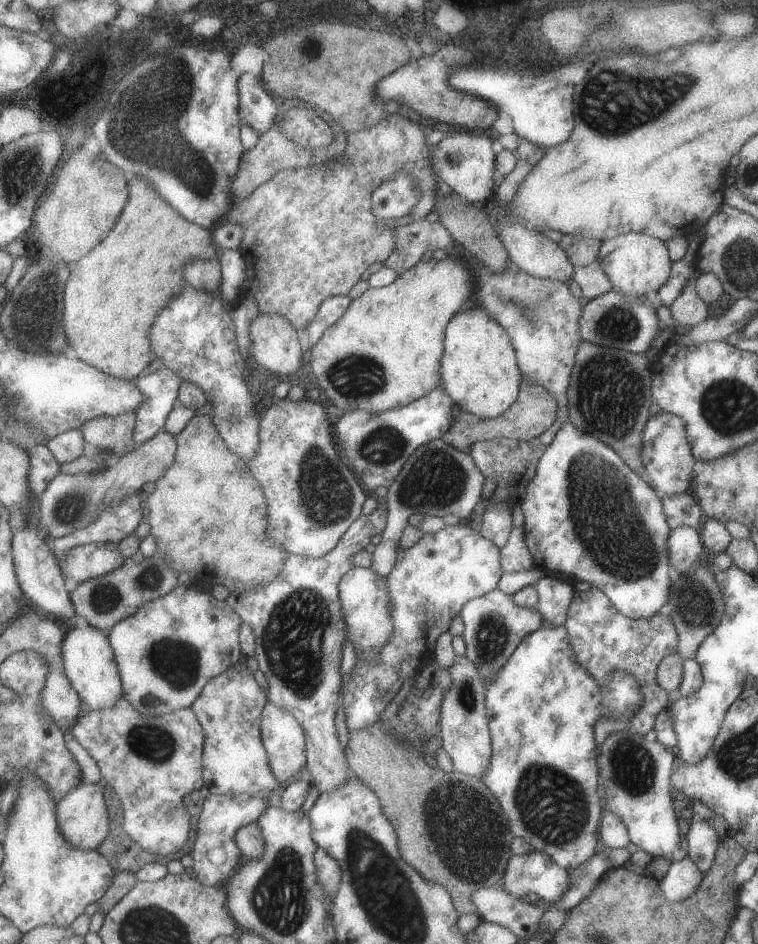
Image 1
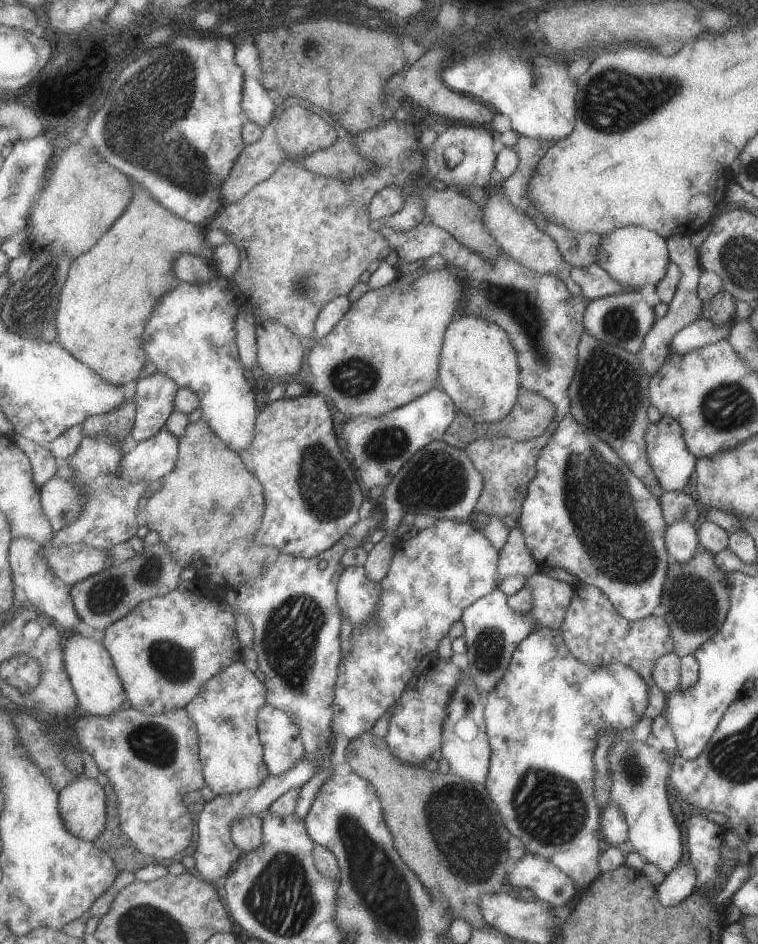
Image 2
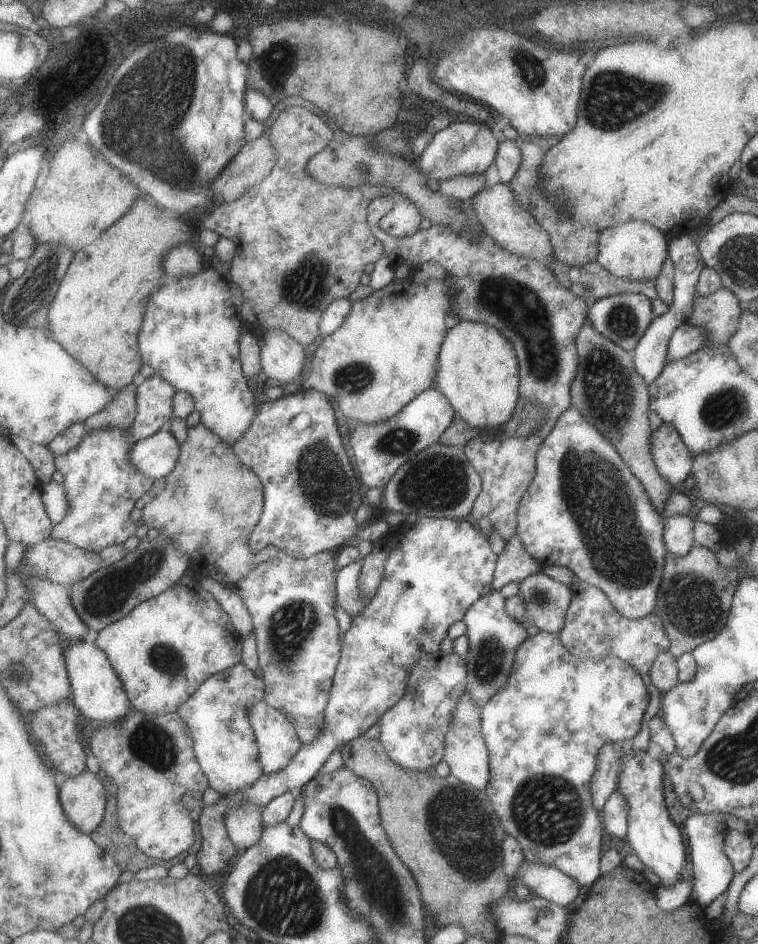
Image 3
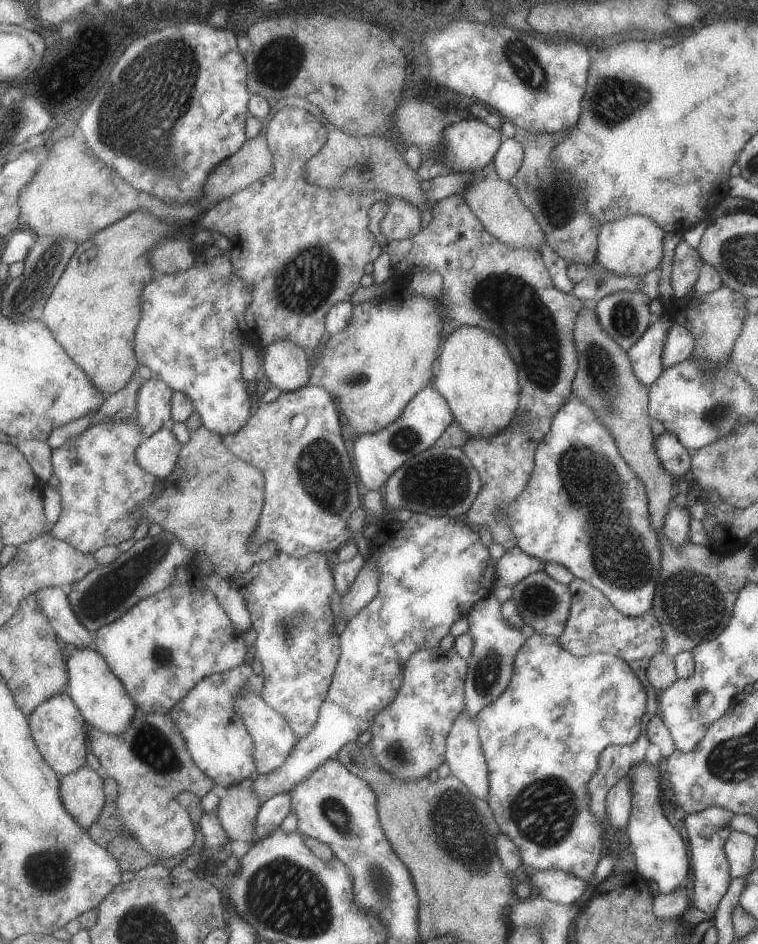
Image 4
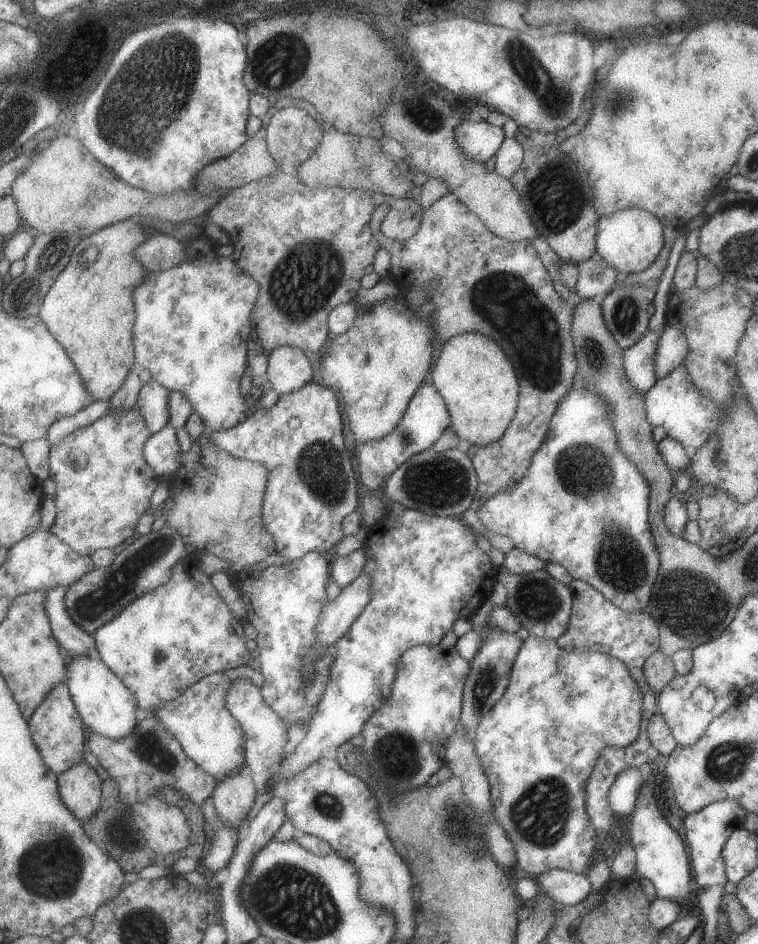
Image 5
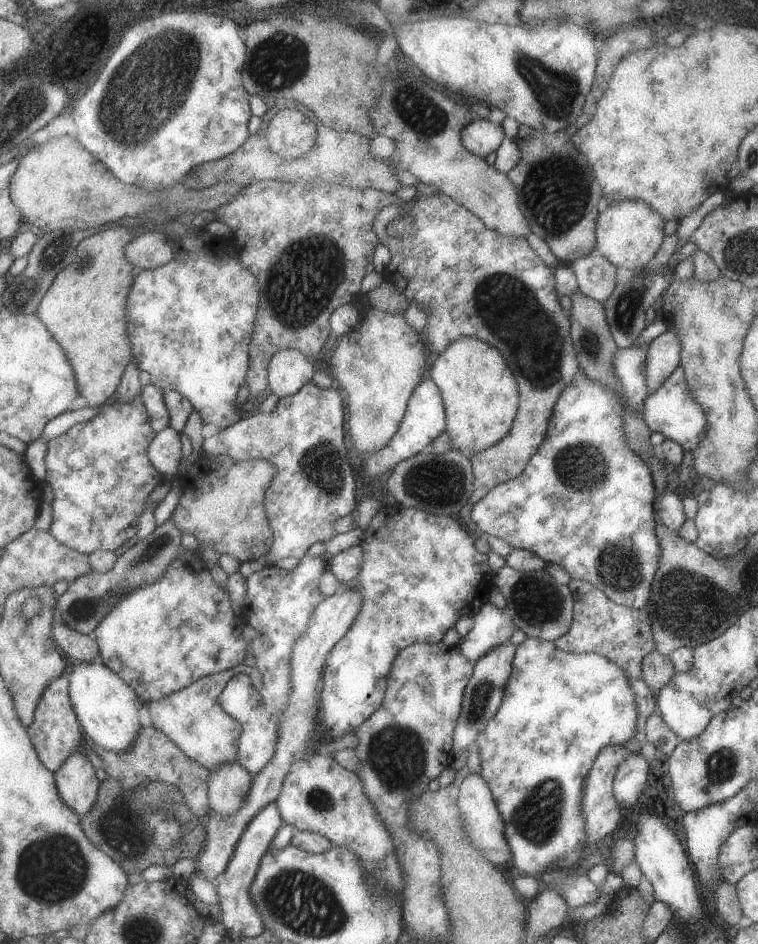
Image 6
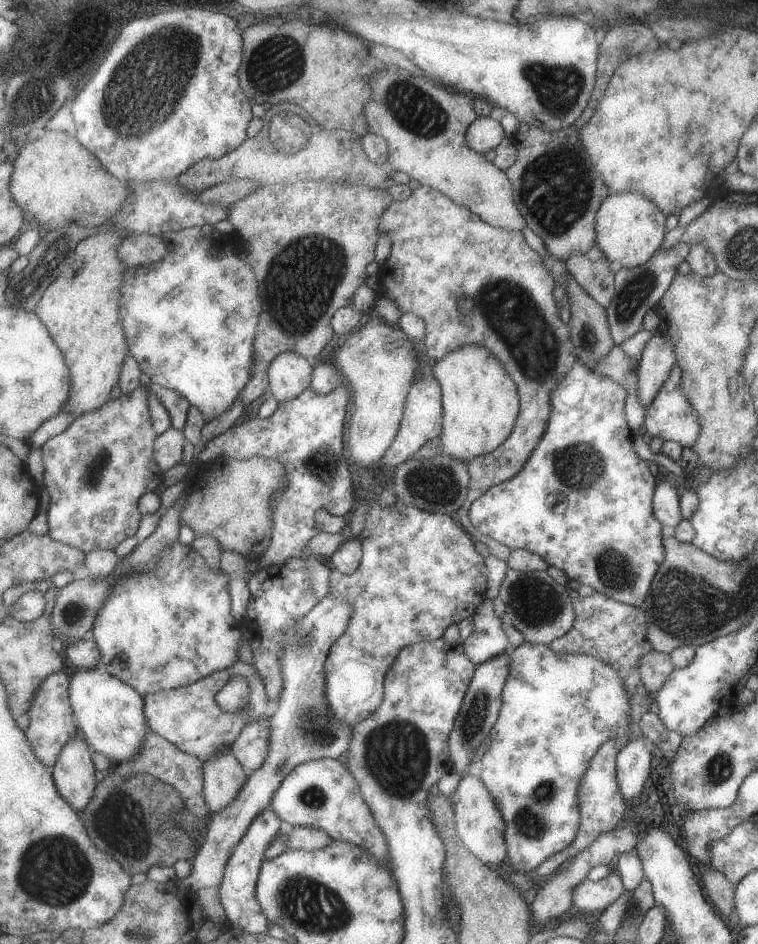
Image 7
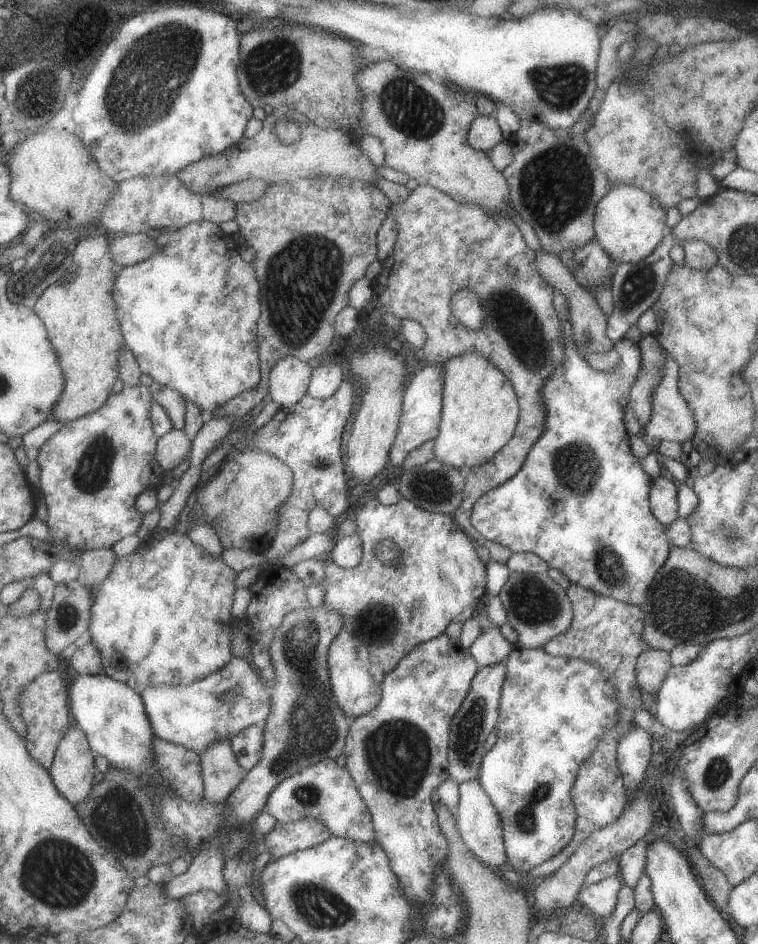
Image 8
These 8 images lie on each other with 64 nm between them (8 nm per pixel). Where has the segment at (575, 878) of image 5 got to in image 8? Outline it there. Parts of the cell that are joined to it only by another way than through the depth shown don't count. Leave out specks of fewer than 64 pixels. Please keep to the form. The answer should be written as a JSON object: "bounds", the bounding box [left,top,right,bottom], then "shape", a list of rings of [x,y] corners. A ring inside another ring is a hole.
{"bounds":[579,878,623,920],"shape":[[[607,878],[599,884],[583,886],[579,894],[579,908],[595,914],[599,920],[613,916],[615,906],[619,902],[619,890],[623,888],[621,878]]]}

